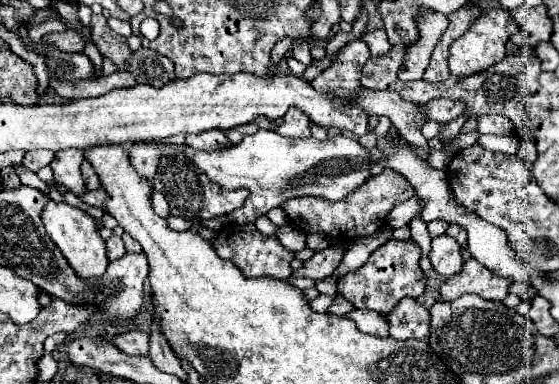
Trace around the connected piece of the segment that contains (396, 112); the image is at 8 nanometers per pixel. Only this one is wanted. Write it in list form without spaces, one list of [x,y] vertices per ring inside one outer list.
[[[359,89],[359,95],[345,99],[351,105],[363,107],[367,115],[385,115],[399,129],[399,133],[411,141],[415,147],[429,149],[427,139],[421,135],[421,125],[425,123],[419,105],[407,103],[395,91],[367,91]]]

